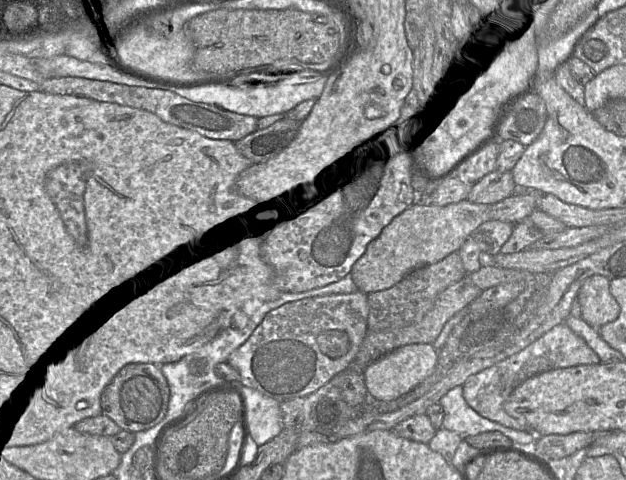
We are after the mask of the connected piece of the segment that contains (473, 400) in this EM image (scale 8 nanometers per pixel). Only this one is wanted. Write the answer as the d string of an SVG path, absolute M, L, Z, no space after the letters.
M561 323L520 352L470 376L463 384L463 395L468 405L484 418L515 430L530 431L527 425L510 416L504 409L504 403L513 390L528 378L543 372L598 363L600 363L598 355L585 340L575 334L566 323Z

